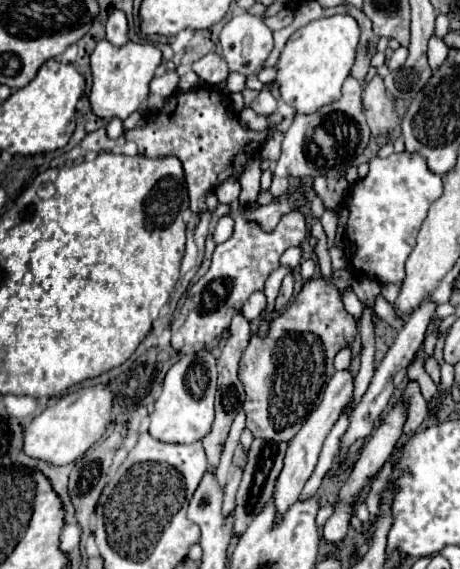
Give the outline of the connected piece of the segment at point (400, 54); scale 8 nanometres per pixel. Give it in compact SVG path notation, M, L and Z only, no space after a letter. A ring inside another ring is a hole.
M399 46L399 48L393 52L393 56L387 60L387 66L389 66L389 70L395 70L395 68L403 66L405 60L407 60L407 48Z

